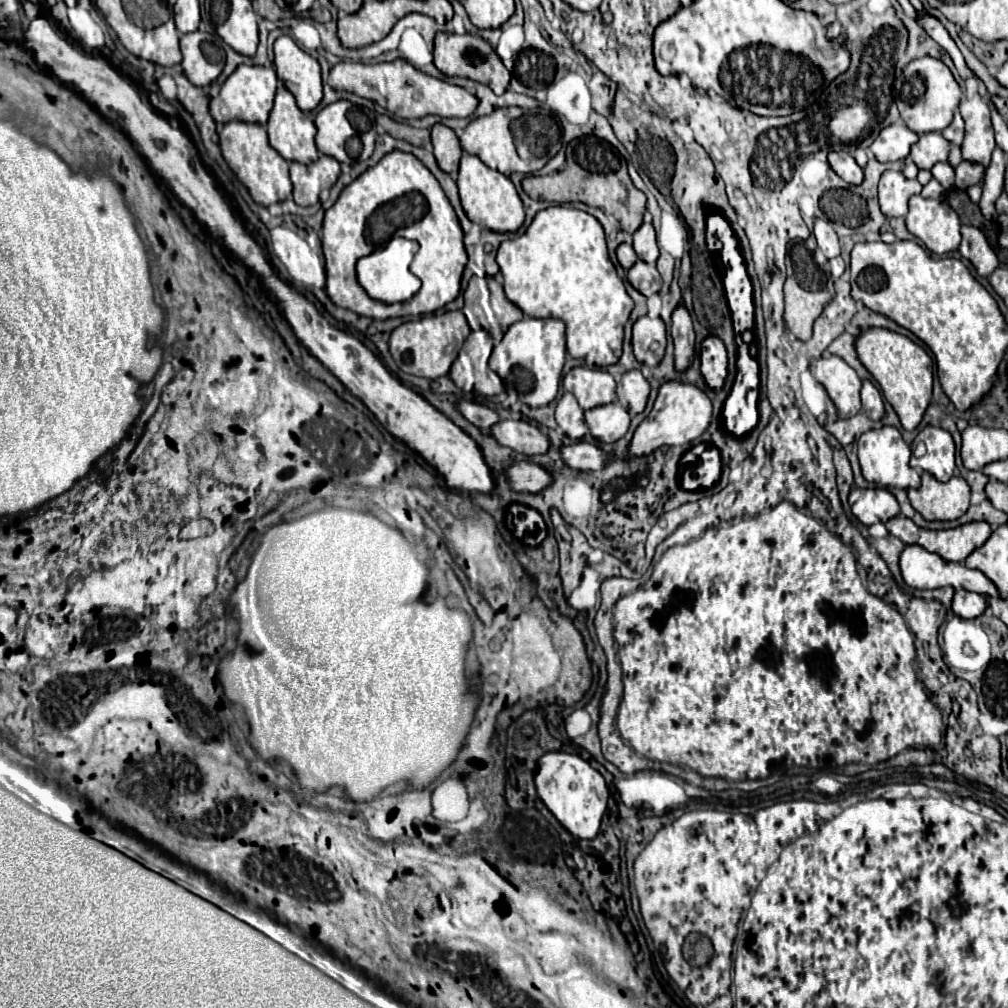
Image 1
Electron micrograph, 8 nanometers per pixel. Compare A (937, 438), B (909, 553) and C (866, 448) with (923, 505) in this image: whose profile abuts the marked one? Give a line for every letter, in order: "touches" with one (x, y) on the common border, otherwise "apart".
A: touches (935, 477)
B: apart
C: touches (920, 482)

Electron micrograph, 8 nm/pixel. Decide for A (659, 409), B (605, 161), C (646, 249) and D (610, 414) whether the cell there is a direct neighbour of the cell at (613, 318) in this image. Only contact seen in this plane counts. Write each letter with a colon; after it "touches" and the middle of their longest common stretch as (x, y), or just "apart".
A: apart
B: touches (563, 203)
C: apart
D: apart

